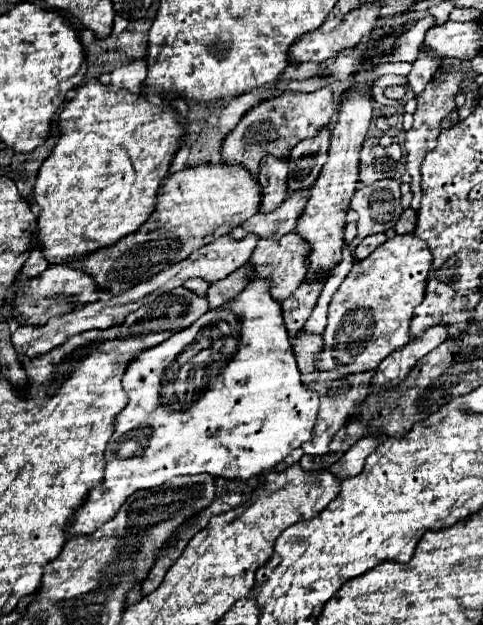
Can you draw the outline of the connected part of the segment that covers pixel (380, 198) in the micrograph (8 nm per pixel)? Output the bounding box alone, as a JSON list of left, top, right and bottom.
[351,179,403,241]

